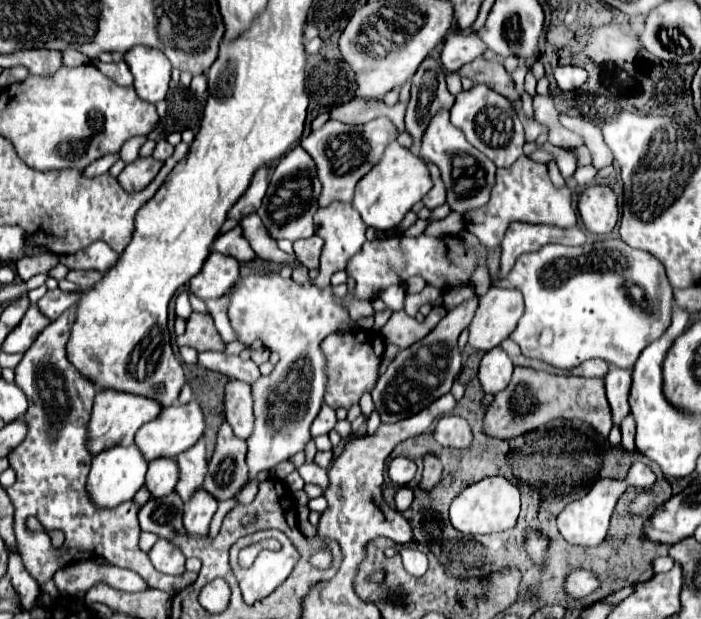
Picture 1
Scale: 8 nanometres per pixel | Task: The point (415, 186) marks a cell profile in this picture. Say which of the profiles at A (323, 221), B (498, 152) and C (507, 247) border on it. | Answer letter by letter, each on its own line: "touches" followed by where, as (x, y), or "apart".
A: touches (359, 215)
B: apart
C: apart

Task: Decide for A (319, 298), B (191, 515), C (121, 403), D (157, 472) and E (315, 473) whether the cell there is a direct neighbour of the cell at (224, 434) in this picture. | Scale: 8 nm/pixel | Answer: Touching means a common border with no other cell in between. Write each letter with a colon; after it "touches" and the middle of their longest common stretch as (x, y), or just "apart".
A: touches (246, 462)
B: touches (211, 493)
C: apart
D: apart
E: apart

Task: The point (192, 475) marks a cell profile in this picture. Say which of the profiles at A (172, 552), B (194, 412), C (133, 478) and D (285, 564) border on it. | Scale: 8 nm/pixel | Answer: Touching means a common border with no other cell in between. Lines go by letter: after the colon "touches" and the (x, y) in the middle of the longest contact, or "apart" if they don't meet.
A: apart
B: touches (189, 448)
C: apart
D: apart

